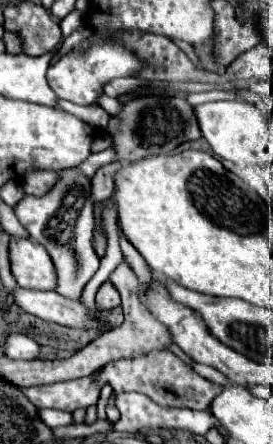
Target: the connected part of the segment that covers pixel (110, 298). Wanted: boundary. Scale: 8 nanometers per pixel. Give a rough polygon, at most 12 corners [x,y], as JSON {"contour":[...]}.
{"contour":[[111,282],[97,290],[99,310],[113,310],[121,304]]}

